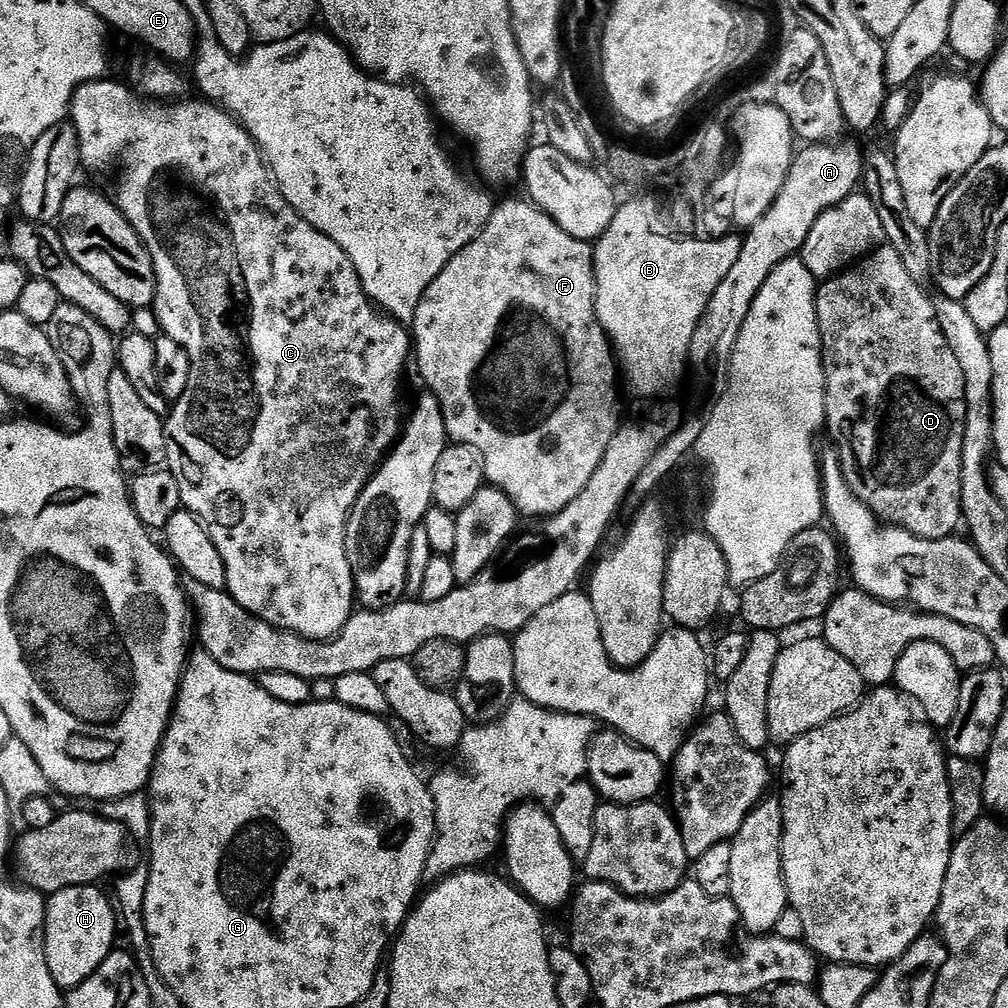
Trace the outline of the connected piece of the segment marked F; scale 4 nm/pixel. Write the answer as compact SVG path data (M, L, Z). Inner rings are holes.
M527 199L524 200L508 200L505 204L497 203L493 207L492 217L486 222L486 226L478 234L478 238L474 238L474 242L470 242L470 246L458 250L458 254L454 254L454 258L450 258L450 262L444 267L442 274L438 274L434 278L434 282L430 282L426 294L422 294L410 325L410 335L414 341L414 364L416 360L417 366L420 367L421 378L428 383L427 391L438 398L440 409L446 418L449 441L452 444L470 446L480 455L480 463L484 465L485 481L491 487L504 492L521 517L543 518L566 510L566 506L570 506L570 502L574 502L574 498L578 498L578 494L582 494L582 490L586 490L590 478L594 478L594 474L598 470L598 462L604 456L606 446L610 444L610 438L614 438L618 427L618 421L616 421L618 361L612 342L608 339L608 333L605 332L604 327L600 325L600 320L596 317L596 267L592 264L593 245L589 241L579 240L566 234L566 230L562 230L562 226L558 226L558 222L551 220L541 208L536 207ZM476 380L480 383L480 392L484 396L512 397L508 400L508 408L504 408L504 404L500 400L490 401L488 413L485 416L473 418L472 424L476 427L476 433L468 436L468 396L475 394ZM564 396L592 396L592 420L586 413L576 412L575 406L568 404L568 400ZM511 416L516 420L521 420L524 424L511 424L508 421Z

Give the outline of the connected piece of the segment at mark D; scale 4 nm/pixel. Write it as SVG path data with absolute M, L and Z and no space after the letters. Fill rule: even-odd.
M881 246L869 252L863 260L847 267L834 276L829 276L816 289L816 317L820 331L820 349L824 355L824 377L826 378L826 432L832 435L834 451L840 457L844 481L850 490L865 504L876 519L888 526L905 528L910 534L923 540L947 540L957 535L956 527L961 527L962 510L962 430L966 426L966 398L962 382L962 366L954 358L954 350L946 343L946 334L938 326L936 305L933 297L924 293L925 289L902 266L898 250L891 246Z

